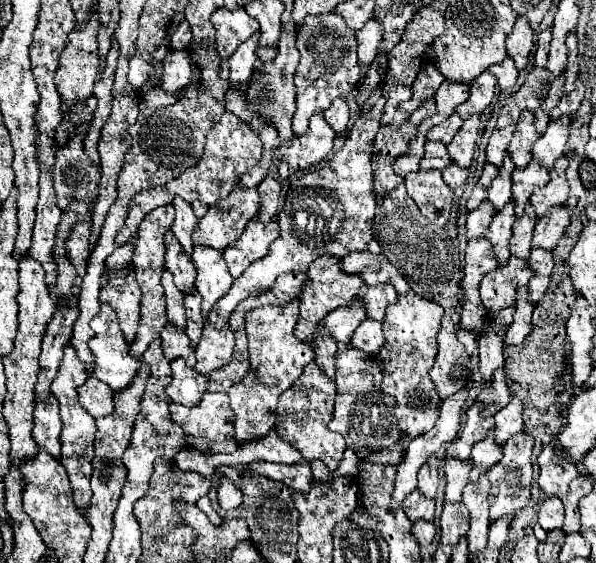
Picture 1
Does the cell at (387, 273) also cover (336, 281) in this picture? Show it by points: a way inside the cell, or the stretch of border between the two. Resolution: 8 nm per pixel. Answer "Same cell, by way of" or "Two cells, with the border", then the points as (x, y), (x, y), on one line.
Two cells, with the border (340, 258), (338, 268), (340, 268), (340, 270), (342, 272), (345, 272), (346, 274), (358, 275), (362, 279), (362, 282), (364, 282), (365, 287)

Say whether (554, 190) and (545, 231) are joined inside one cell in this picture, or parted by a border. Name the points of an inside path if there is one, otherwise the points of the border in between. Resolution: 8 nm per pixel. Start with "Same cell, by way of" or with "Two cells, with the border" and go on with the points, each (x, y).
Two cells, with the border (538, 218), (541, 218), (543, 215), (545, 215), (545, 213), (549, 211), (551, 207), (556, 207), (558, 204), (566, 204)

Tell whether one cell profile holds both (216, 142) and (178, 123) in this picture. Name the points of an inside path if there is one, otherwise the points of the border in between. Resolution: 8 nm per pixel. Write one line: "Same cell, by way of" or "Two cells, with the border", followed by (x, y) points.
Two cells, with the border (171, 181), (179, 177), (186, 170), (195, 167), (201, 160), (206, 136), (215, 126), (215, 123), (219, 122), (219, 119), (221, 119), (226, 110)

